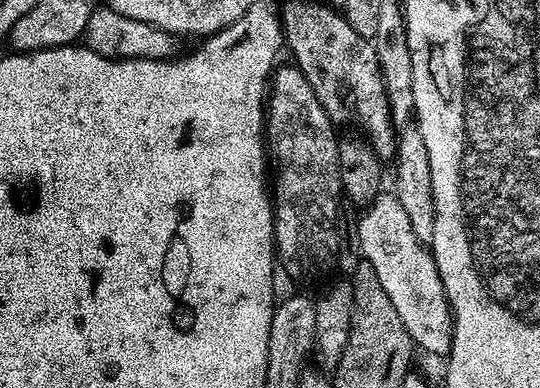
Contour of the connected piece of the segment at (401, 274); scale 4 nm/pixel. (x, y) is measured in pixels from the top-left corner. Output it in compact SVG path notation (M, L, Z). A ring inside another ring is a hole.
M383 191L374 197L371 204L362 210L357 217L359 238L361 239L362 260L367 261L373 271L377 271L377 280L385 287L385 295L393 302L401 323L405 323L405 331L409 331L412 346L424 349L427 353L446 355L451 351L451 309L447 306L447 296L437 271L437 263L431 257L431 250L426 244L420 243L413 235L413 223L409 223L409 215L401 207L394 192Z

